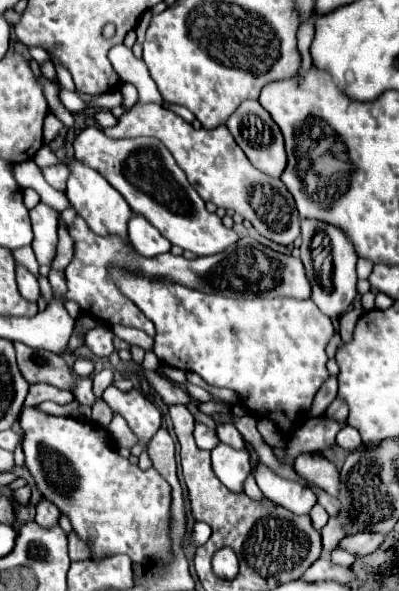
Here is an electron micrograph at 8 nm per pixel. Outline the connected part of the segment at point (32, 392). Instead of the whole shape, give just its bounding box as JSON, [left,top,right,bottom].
[25,383,74,407]

